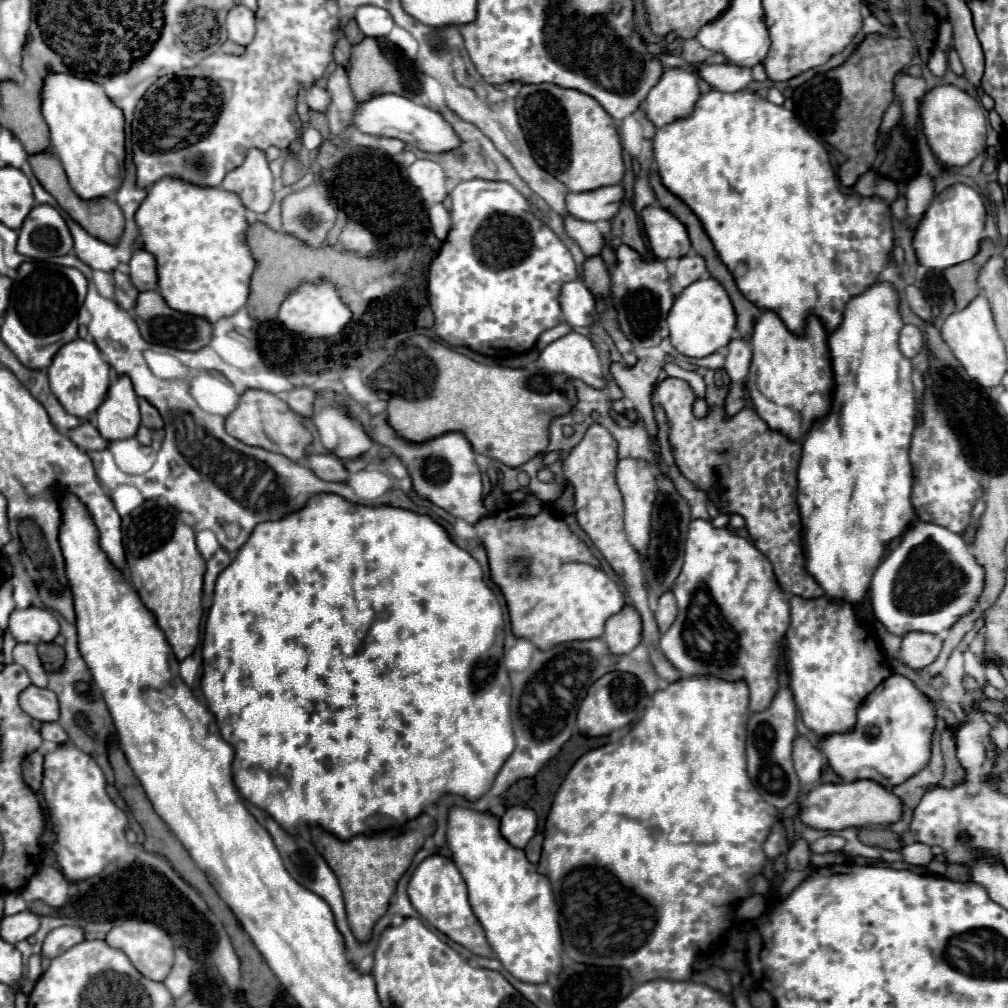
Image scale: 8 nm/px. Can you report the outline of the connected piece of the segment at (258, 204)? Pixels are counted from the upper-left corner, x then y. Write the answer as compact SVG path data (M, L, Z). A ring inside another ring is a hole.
M260 149L248 151L244 163L230 171L222 181L222 189L236 193L242 205L254 213L264 213L270 209L274 199L272 187L274 177L268 167L266 153Z

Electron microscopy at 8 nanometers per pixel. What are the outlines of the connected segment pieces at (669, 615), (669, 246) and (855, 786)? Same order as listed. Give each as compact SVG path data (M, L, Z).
M668 591L658 599L658 609L656 609L656 621L658 621L658 629L660 633L668 631L668 627L674 623L676 615L678 615L678 607L676 607L676 599L674 595Z
M652 205L642 211L642 219L644 219L646 235L650 239L652 253L658 259L666 261L670 257L680 259L688 255L692 247L688 239L688 231L670 211Z
M876 781L854 783L820 783L800 803L800 821L820 831L842 831L846 827L890 825L900 819L900 799Z

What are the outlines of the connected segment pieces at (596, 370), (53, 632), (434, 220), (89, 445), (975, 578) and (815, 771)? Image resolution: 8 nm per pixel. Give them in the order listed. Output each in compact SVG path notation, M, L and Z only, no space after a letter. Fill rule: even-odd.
M564 335L550 343L538 357L538 367L580 379L592 387L604 387L602 365L592 341L584 335Z
M26 607L12 611L8 629L18 643L40 645L50 643L58 635L60 625L50 611L38 607Z
M436 203L432 209L430 209L430 223L432 223L432 231L438 239L444 239L448 235L448 229L450 229L450 215L448 211L444 209L442 203Z
M84 421L80 427L68 431L70 439L84 451L104 451L110 447L110 441L104 439L98 429L94 425L90 425L88 421Z
M914 521L904 533L902 543L878 565L870 585L870 601L876 619L894 635L904 637L910 631L942 633L976 605L976 599L982 593L982 585L984 569L968 553L968 545L964 543L962 535L952 533L936 523Z
M796 737L792 759L794 759L796 775L798 775L802 785L812 785L820 779L822 753L806 737Z

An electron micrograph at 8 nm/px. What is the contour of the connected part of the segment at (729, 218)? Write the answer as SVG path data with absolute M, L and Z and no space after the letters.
M716 89L702 93L694 105L694 111L688 117L682 117L670 125L656 129L652 147L654 147L654 161L656 161L658 173L662 177L662 183L666 185L668 191L672 191L676 197L680 197L702 221L706 235L714 243L722 263L728 267L728 271L732 271L736 285L740 287L744 297L750 299L752 303L756 303L760 309L770 309L770 311L782 313L780 319L786 323L786 327L792 333L802 333L806 315L810 315L810 313L820 317L820 321L828 333L836 331L836 327L842 323L846 303L852 297L864 293L870 285L874 285L878 273L888 265L888 255L894 245L892 223L890 223L890 215L892 215L890 205L886 205L878 197L860 197L860 195L846 197L844 193L840 193L840 189L836 185L836 173L828 161L828 151L824 149L824 145L808 133L808 129L796 119L796 115L792 111L770 103L768 99L762 99L758 93L752 93L752 91L722 93Z

